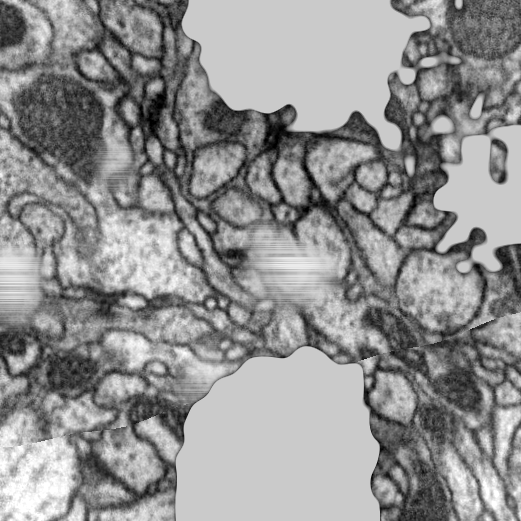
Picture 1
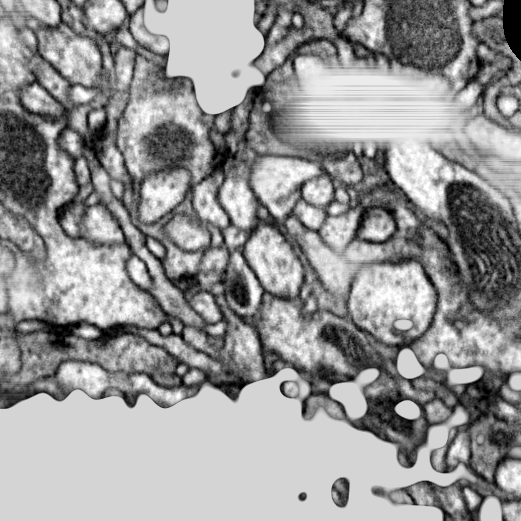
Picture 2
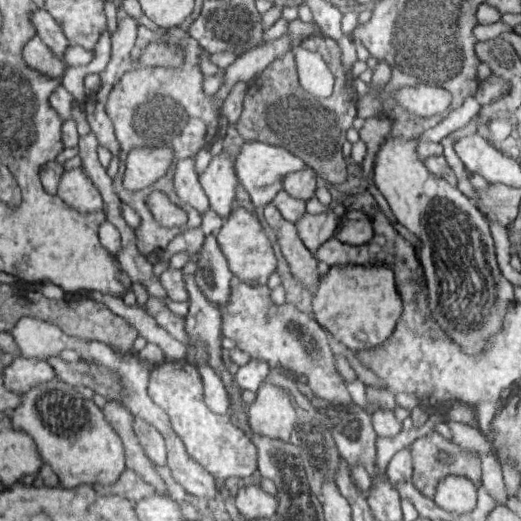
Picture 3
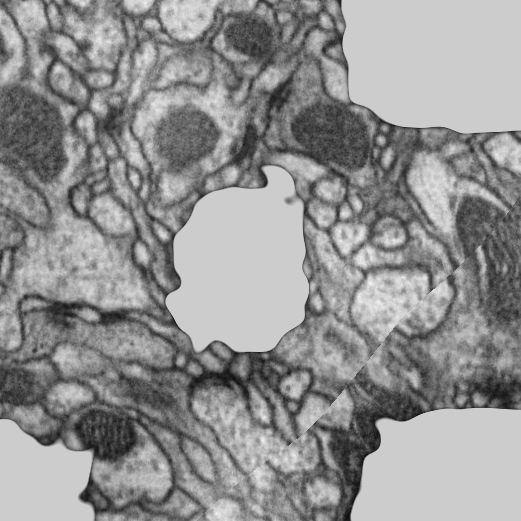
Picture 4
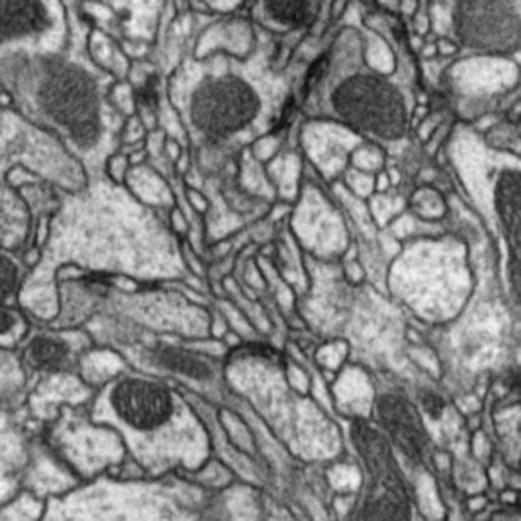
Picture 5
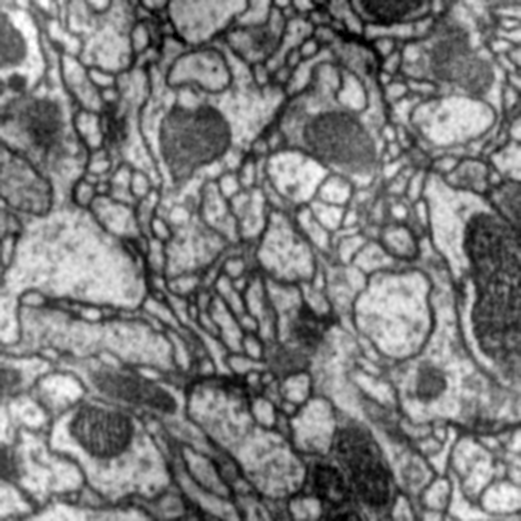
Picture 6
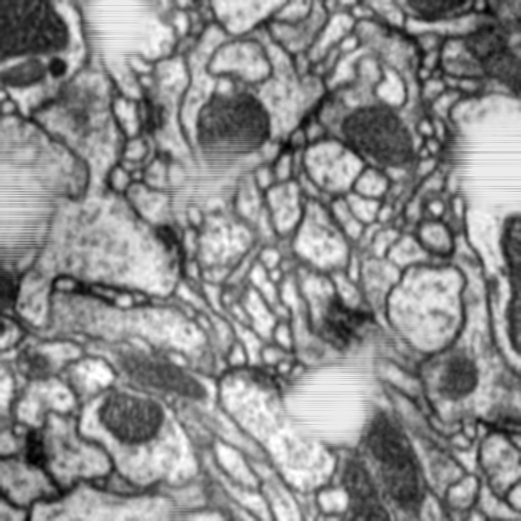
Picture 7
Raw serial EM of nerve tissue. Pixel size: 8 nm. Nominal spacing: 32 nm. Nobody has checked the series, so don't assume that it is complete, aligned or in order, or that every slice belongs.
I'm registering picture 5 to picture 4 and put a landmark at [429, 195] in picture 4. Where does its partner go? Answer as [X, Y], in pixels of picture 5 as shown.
[467, 166]

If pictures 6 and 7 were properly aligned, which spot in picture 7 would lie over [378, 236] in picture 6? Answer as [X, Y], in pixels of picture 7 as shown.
[414, 231]

